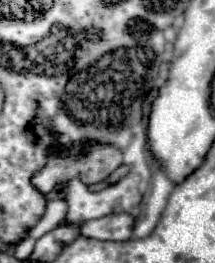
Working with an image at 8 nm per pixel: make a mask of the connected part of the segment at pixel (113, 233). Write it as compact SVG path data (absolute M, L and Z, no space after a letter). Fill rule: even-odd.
M114 213L100 219L80 223L82 237L94 237L100 241L126 241L132 237L134 217L130 213Z

